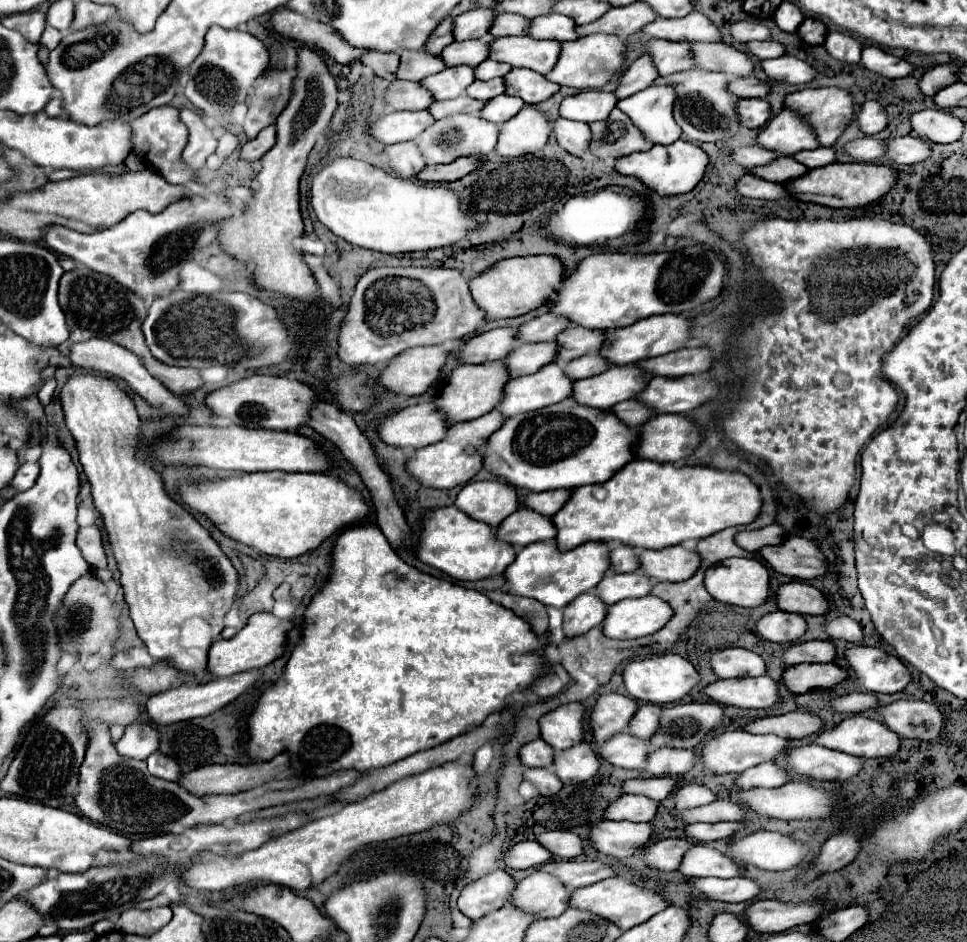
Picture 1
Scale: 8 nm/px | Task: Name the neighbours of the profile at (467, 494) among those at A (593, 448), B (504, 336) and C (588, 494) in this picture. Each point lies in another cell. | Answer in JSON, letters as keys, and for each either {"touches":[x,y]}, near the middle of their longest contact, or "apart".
{"A":{"touches":[506,482]},"B":"apart","C":"apart"}

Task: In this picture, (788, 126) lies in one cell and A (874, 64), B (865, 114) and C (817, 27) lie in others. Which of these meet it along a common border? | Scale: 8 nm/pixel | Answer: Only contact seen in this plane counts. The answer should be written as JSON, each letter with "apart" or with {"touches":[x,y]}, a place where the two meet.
{"A":"apart","B":"apart","C":"apart"}

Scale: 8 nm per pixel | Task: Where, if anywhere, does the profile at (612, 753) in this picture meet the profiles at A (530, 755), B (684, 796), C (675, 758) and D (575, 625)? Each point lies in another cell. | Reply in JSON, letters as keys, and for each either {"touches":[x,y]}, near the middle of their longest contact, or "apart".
{"A":"apart","B":"apart","C":{"touches":[647,760]},"D":"apart"}

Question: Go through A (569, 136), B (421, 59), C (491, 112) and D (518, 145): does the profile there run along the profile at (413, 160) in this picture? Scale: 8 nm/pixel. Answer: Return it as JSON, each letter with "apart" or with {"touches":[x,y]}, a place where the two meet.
{"A":"apart","B":"apart","C":"apart","D":"apart"}

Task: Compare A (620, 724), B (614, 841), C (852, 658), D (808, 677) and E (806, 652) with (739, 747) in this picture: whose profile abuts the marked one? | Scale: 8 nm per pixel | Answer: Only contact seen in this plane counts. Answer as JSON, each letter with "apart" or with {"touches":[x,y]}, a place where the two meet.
{"A":"apart","B":"apart","C":"apart","D":"apart","E":"apart"}

